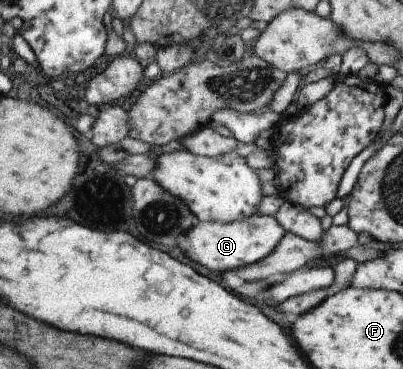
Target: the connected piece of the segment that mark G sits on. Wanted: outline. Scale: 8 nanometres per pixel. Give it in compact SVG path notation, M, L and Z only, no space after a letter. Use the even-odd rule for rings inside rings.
M247 216L230 222L216 221L195 222L182 237L185 248L181 249L191 261L205 265L209 271L233 271L235 268L248 266L265 257L281 239L284 229L273 216Z

